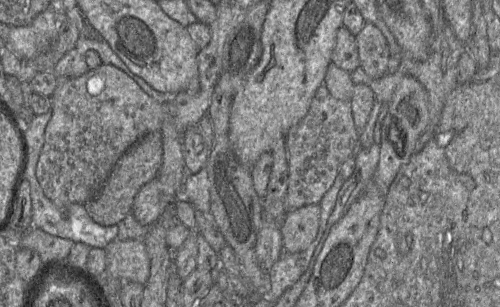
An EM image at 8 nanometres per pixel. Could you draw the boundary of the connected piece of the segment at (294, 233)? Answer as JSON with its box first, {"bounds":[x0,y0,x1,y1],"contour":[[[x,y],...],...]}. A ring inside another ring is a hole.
{"bounds":[281,204,320,253],"contour":[[[309,204],[289,211],[281,224],[283,252],[298,253],[314,241],[320,221],[320,205]]]}

